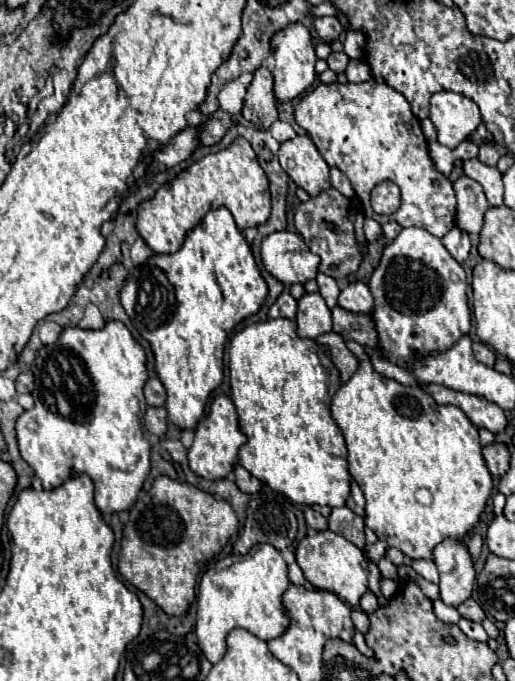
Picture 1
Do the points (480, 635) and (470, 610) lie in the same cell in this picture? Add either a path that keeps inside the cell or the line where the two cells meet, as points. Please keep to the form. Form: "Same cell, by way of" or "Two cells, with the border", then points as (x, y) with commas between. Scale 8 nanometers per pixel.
Two cells, with the border (461, 618), (465, 618), (469, 621), (474, 621), (475, 623), (482, 624)

